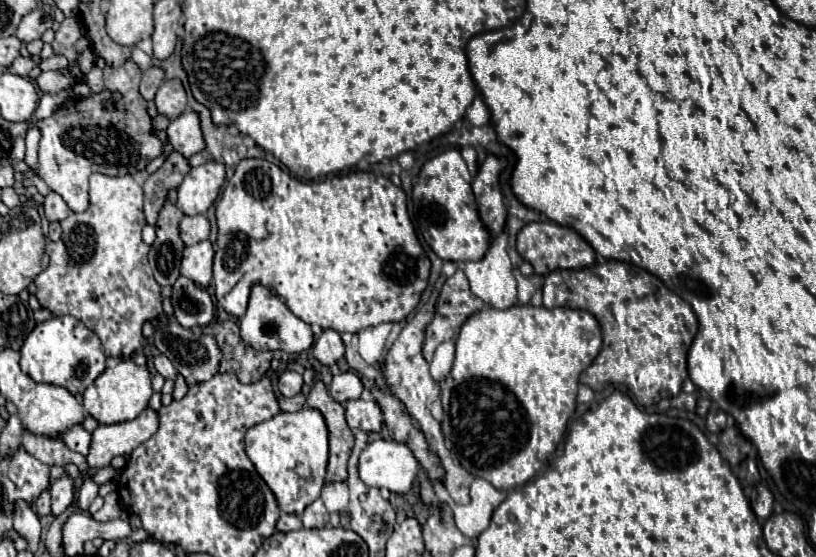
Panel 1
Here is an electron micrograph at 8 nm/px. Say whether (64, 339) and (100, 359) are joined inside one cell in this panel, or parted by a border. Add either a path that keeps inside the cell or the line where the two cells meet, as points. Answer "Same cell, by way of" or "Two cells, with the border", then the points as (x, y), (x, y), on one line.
Same cell, by way of (101, 357)

